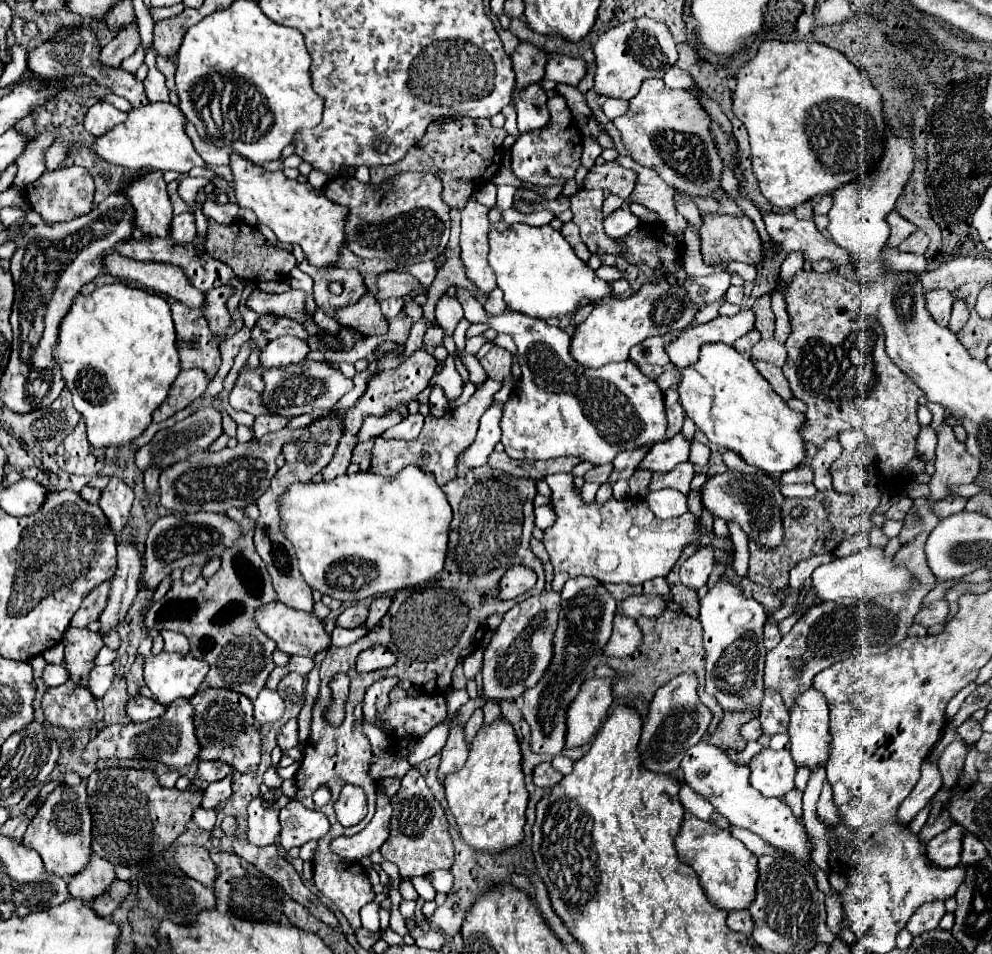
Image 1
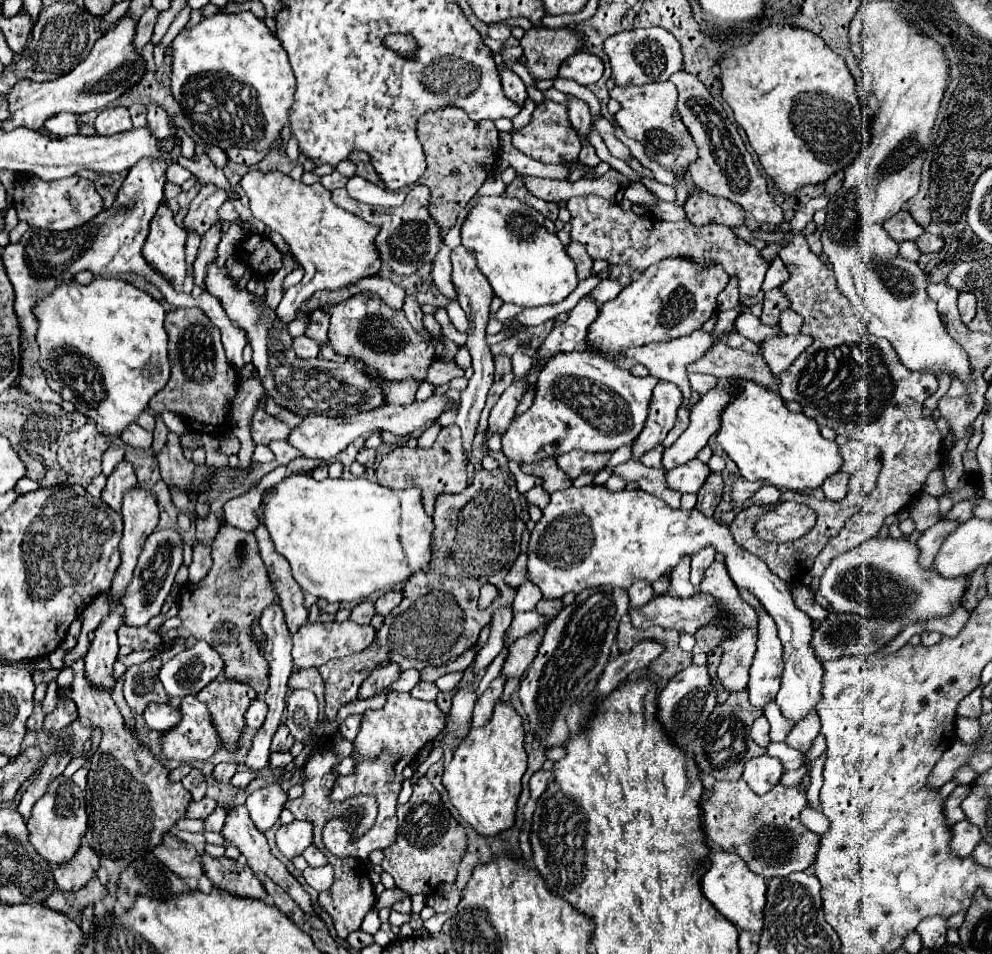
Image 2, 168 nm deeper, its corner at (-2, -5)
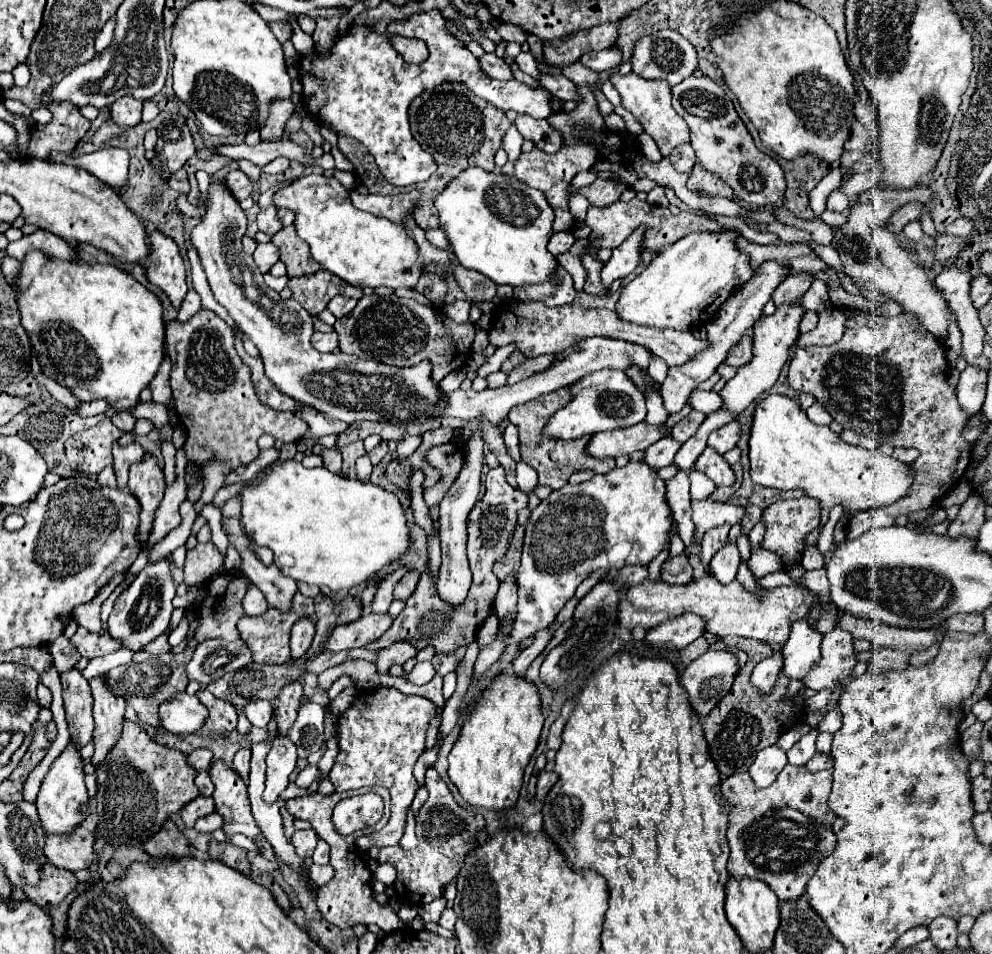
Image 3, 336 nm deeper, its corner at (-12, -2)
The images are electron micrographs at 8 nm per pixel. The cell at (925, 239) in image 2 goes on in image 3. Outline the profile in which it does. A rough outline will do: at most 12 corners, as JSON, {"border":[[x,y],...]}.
{"border":[[962,216],[946,228],[946,234],[968,236],[972,218]]}

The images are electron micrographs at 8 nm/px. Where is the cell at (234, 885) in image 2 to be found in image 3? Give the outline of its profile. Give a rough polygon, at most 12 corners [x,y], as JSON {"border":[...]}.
{"border":[[208,842],[210,858],[250,874],[246,850],[230,842]]}

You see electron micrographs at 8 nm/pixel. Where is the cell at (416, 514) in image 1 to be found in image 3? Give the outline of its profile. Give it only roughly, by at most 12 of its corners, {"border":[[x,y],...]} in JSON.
{"border":[[278,460],[238,492],[284,576],[366,584],[410,544],[398,498]]}

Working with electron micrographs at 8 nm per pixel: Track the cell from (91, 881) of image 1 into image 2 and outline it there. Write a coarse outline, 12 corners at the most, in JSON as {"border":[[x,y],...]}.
{"border":[[82,845],[70,863],[54,869],[62,891],[78,891],[96,877],[98,855]]}

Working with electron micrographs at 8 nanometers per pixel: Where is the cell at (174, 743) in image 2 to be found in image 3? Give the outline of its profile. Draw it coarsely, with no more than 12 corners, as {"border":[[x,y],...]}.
{"border":[[198,692],[210,716],[204,732],[210,738],[236,728],[236,708],[212,696]]}

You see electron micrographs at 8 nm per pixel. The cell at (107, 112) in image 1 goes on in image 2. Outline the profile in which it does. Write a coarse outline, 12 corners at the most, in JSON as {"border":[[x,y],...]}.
{"border":[[102,109],[94,121],[96,135],[130,129],[128,109]]}

